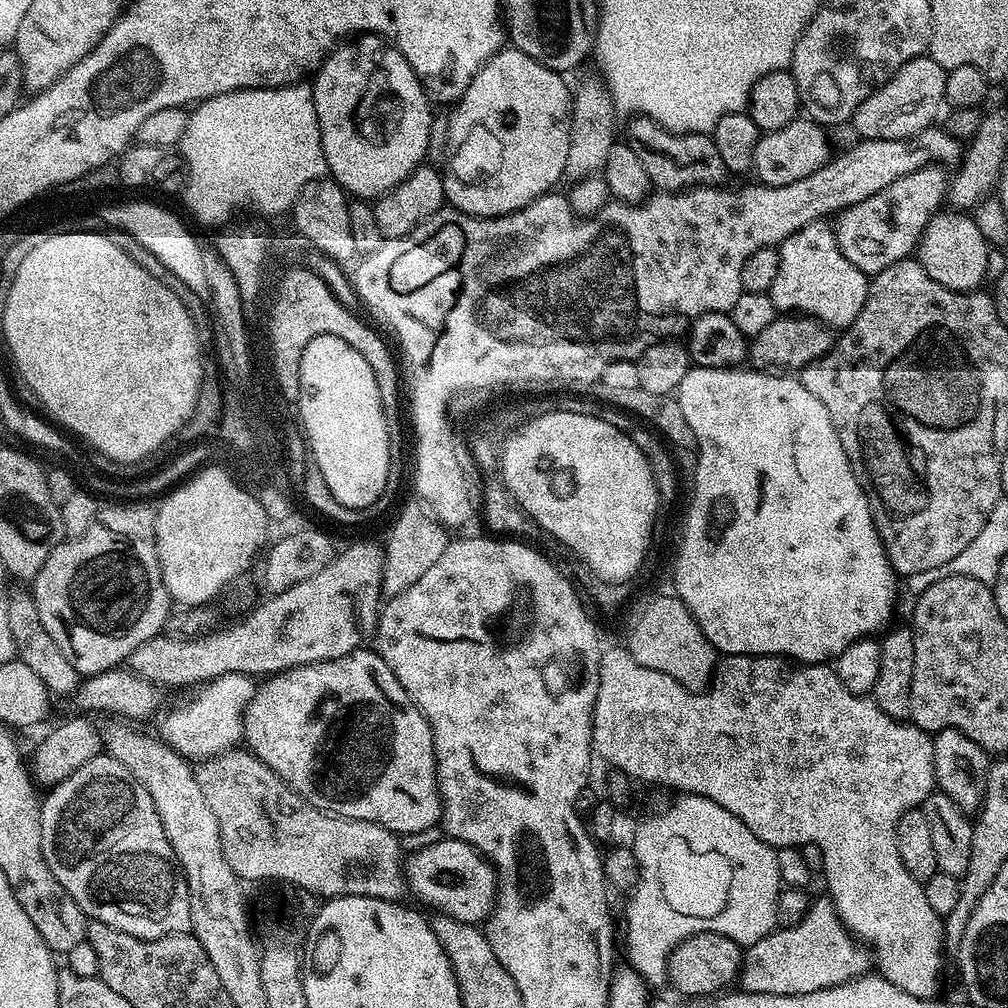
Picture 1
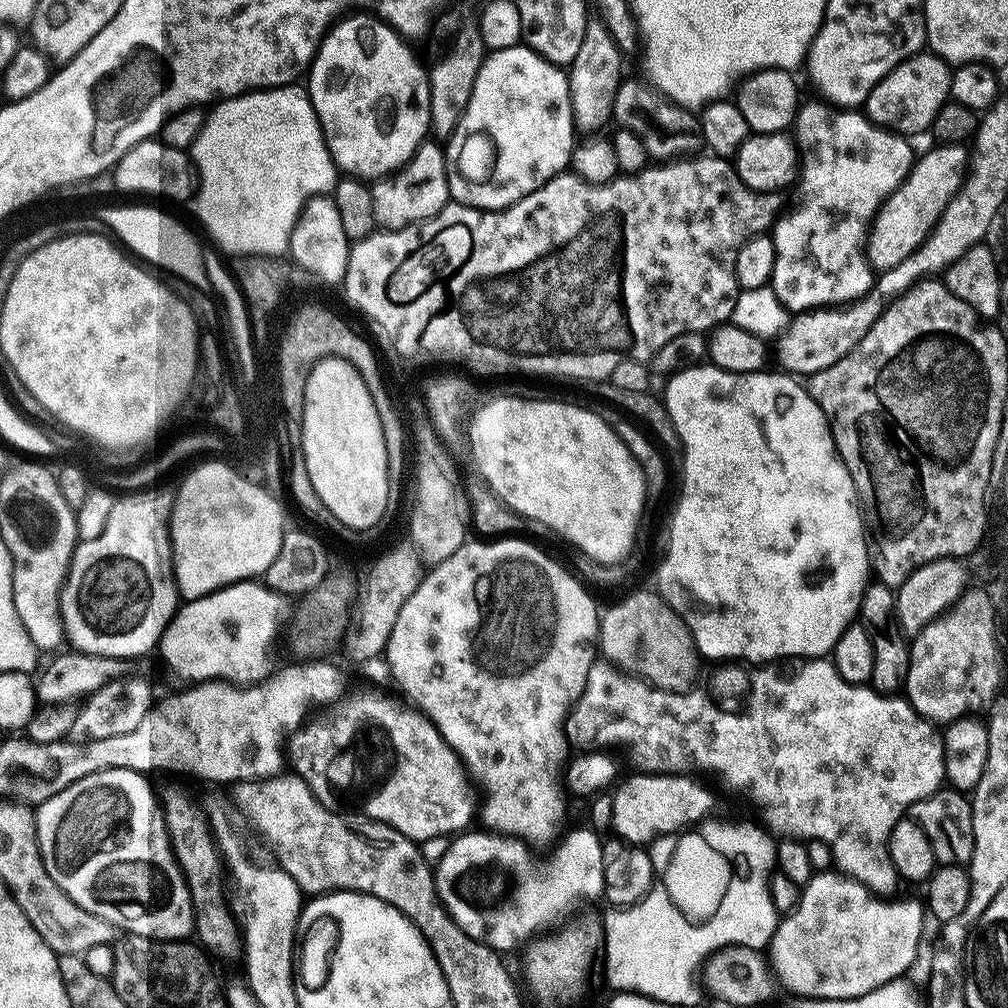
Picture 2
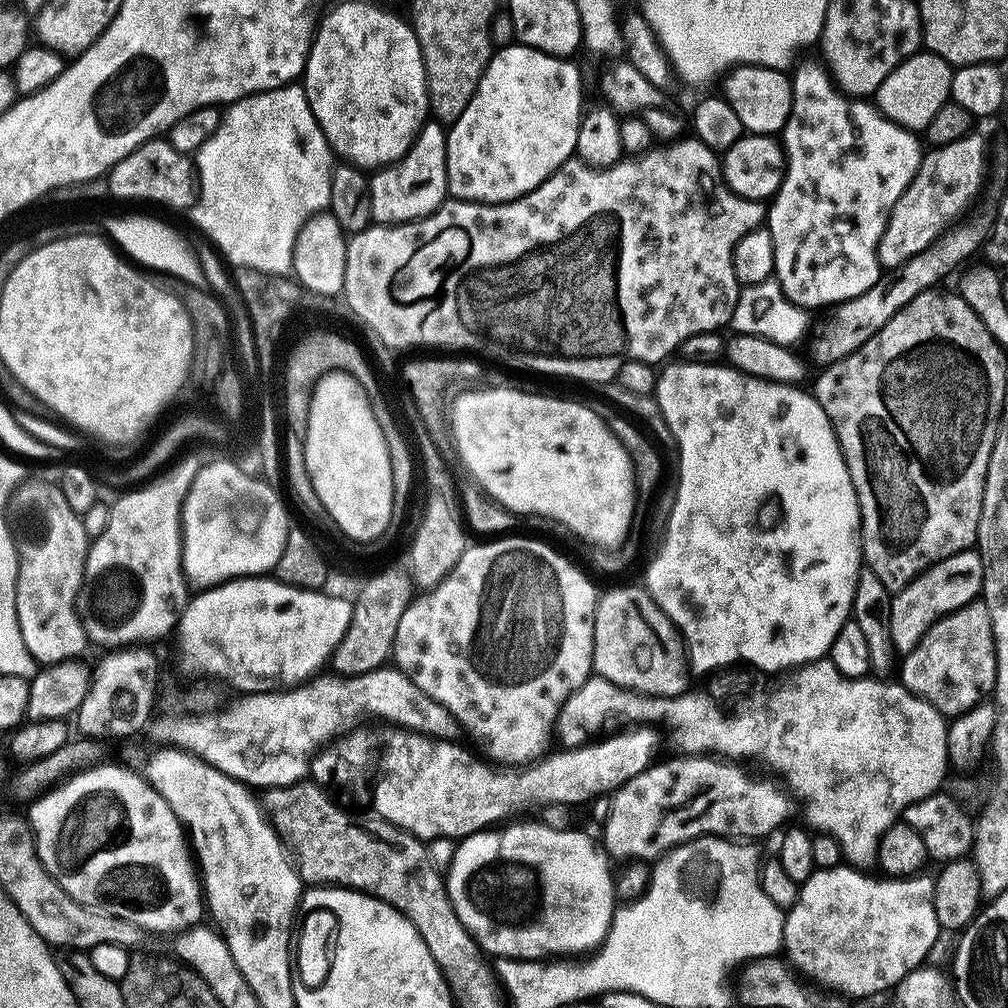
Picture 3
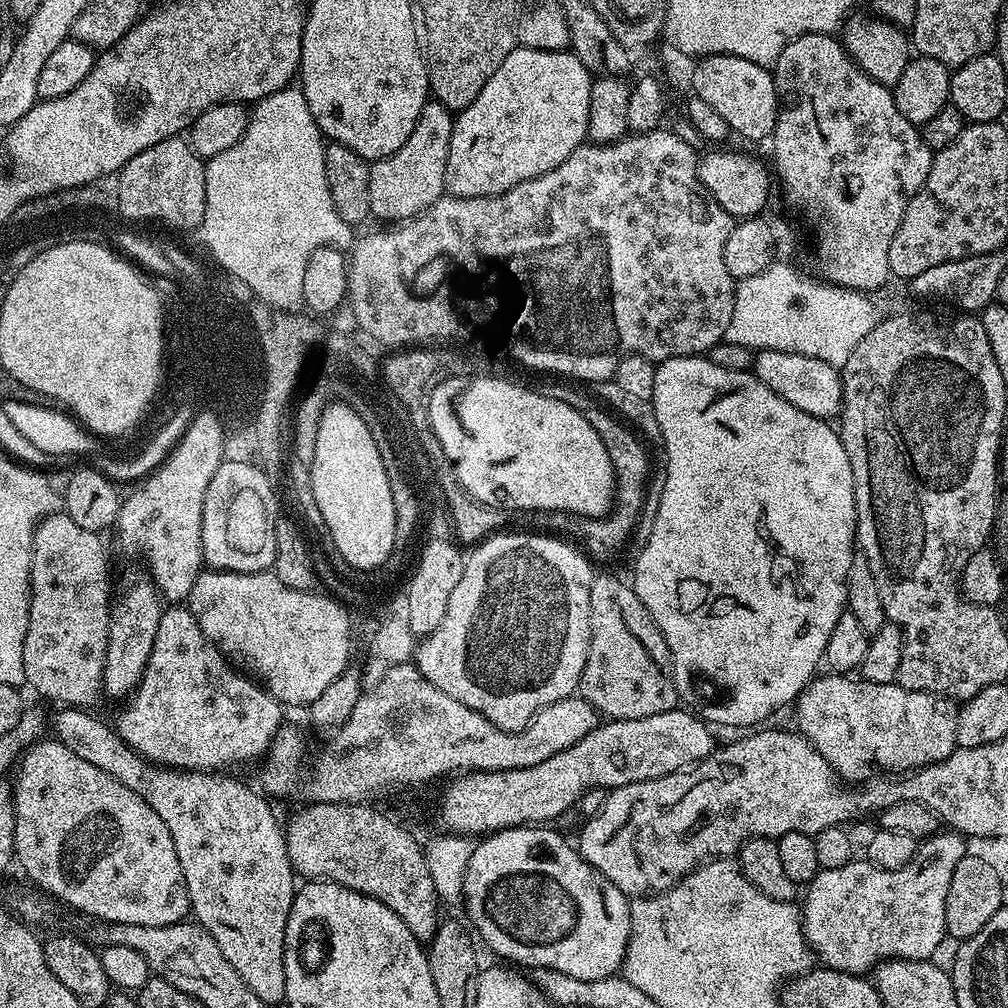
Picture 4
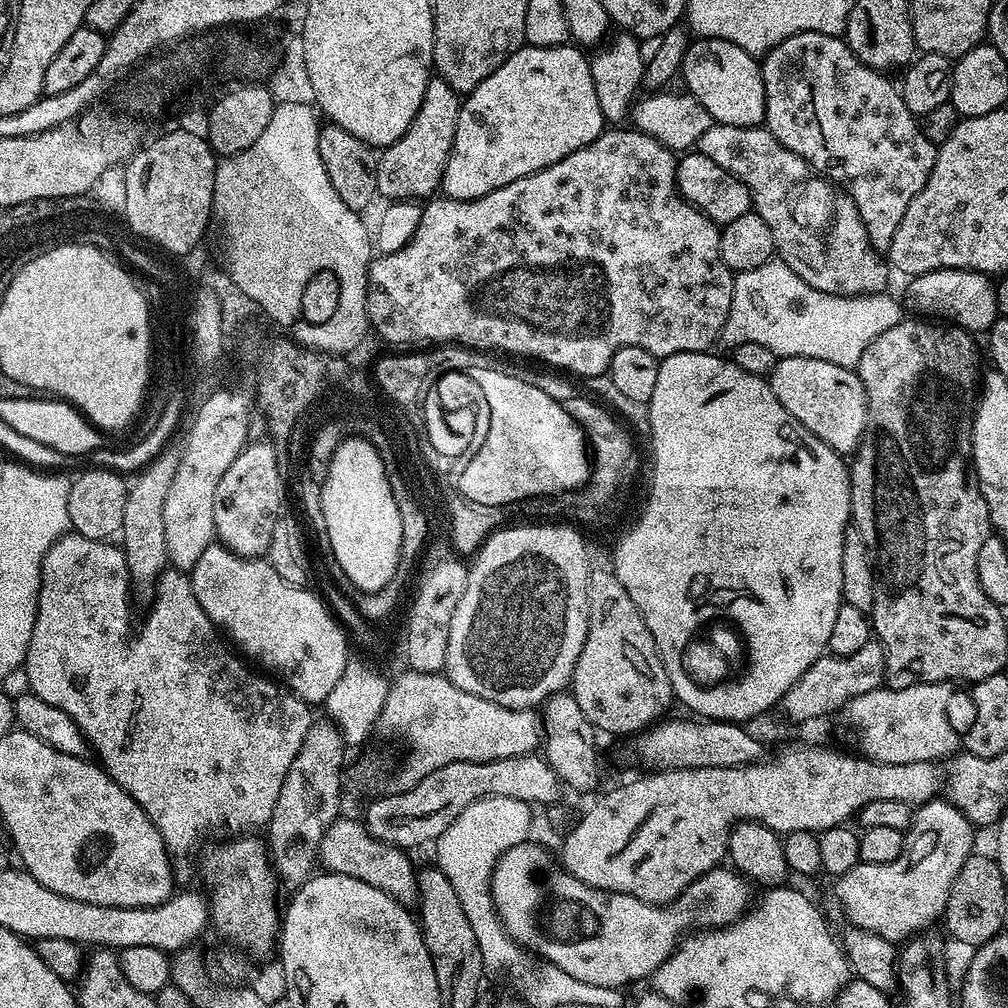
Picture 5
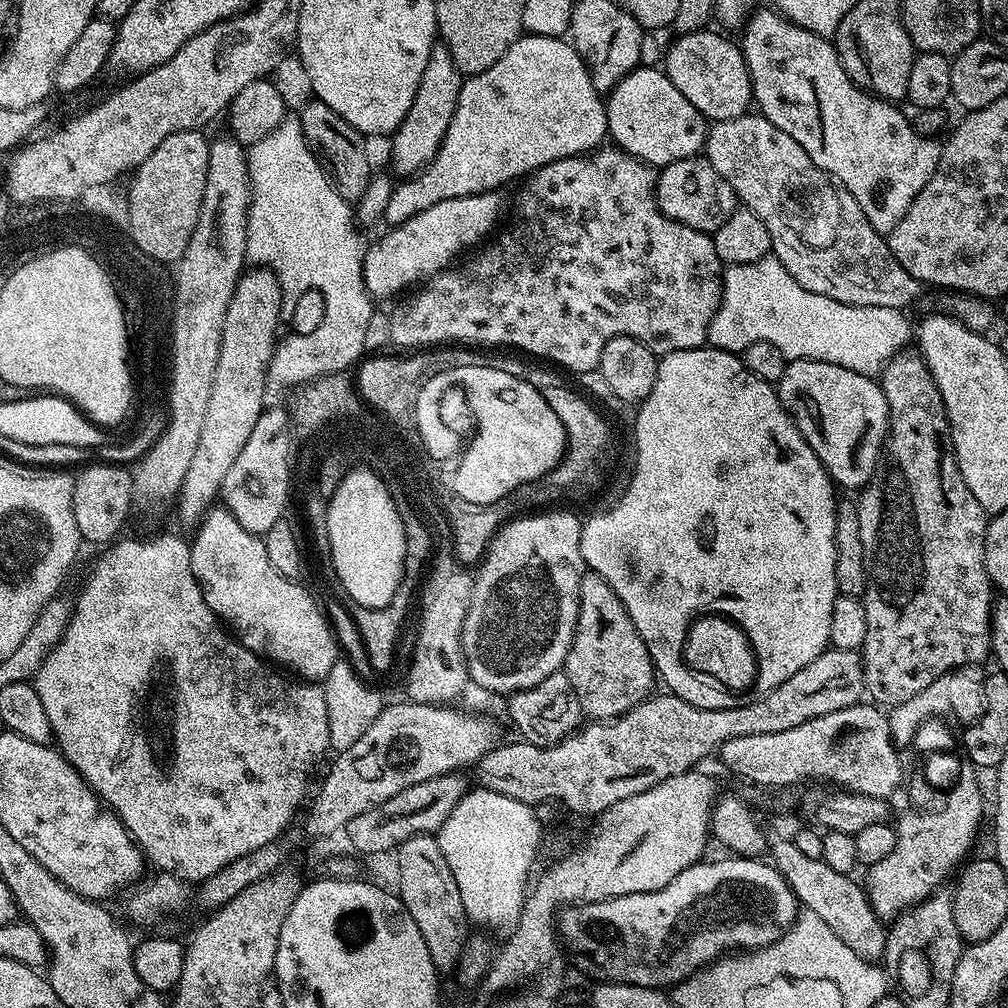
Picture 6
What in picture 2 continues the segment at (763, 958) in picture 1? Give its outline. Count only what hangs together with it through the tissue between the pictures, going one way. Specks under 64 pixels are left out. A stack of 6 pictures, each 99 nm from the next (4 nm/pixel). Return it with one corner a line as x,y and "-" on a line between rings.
839,871
815,873
812,881
803,885
796,909
777,923
772,942
766,949
779,987
781,984
796,998
854,999
869,996
892,980
900,980
903,972
916,960
920,935
924,932
926,908
921,901
919,904
916,900
892,899
896,898
879,898

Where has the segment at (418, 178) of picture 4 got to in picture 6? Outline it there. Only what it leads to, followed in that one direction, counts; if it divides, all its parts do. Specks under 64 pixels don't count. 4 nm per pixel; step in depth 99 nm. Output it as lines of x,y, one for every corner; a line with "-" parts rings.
433,44
426,70
422,70
422,82
418,82
418,94
414,94
414,102
410,110
406,110
406,118
402,118
402,122
390,136
392,168
397,172
397,177
415,176
436,157
446,130
450,130
450,118
454,118
458,94
464,81
465,77
458,66
454,66
454,58
445,44

